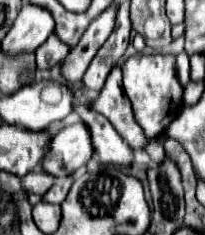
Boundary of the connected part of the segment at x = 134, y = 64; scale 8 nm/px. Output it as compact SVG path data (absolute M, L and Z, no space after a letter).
M137 54L133 58L127 58L125 60L125 74L123 74L123 88L125 88L127 98L131 100L131 106L135 112L135 122L143 128L143 134L147 138L155 138L161 132L165 132L167 126L171 124L171 120L175 120L175 116L181 110L183 86L177 80L175 56Z

